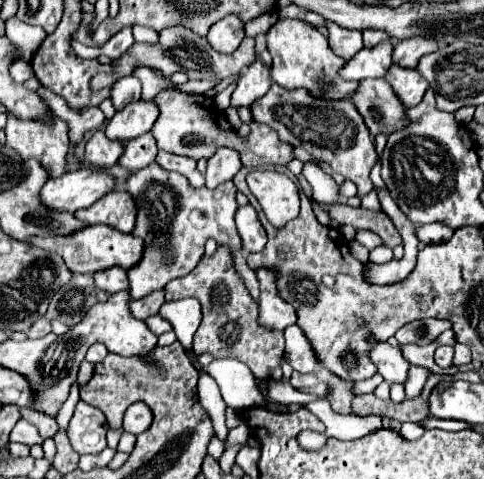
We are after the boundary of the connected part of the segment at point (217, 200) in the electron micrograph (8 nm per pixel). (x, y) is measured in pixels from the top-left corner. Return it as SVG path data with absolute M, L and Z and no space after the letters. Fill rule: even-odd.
M151 163L127 179L127 191L137 205L137 223L133 235L143 239L143 259L135 267L127 269L131 283L129 291L133 299L141 299L153 291L159 291L171 279L187 275L199 263L203 255L203 243L207 239L215 239L217 245L223 245L231 251L235 271L239 271L251 297L259 301L257 275L245 263L241 237L237 235L233 221L233 215L237 211L237 187L233 181L221 183L213 191L207 187L195 189L181 173L167 171L161 165Z

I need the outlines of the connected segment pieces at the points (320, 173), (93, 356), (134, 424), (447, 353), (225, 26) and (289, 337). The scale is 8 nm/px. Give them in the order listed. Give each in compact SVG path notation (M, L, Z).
M307 161L303 163L303 177L313 187L313 199L317 203L335 203L337 197L337 183L331 175L327 175L317 163Z
M95 343L95 345L91 345L91 347L89 347L89 351L87 351L87 361L89 361L89 363L99 363L107 353L109 353L109 351L107 351L107 347L103 347L103 345Z
M133 403L127 407L125 417L123 417L123 429L127 433L143 433L149 429L153 421L151 409L145 403Z
M447 345L437 347L437 351L435 351L435 363L439 367L443 367L443 369L451 367L453 365L453 347L447 347Z
M229 15L229 17L217 21L209 29L209 33L207 33L207 41L219 53L231 53L231 51L235 51L241 45L243 37L245 37L243 21L239 17L235 17L235 15Z
M291 325L285 329L285 355L291 361L291 367L299 373L315 373L321 363L315 359L311 341L307 335L303 335L303 329L299 325Z

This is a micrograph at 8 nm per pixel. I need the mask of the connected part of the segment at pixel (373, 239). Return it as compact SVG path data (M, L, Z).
M359 229L351 241L357 241L357 243L365 245L369 251L373 251L375 247L379 247L379 245L381 245L379 235L373 233L373 231L365 231L365 229Z

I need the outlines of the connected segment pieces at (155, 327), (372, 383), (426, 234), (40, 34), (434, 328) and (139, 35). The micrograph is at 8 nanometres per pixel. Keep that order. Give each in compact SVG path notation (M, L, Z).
M155 315L155 317L151 317L151 319L147 319L147 325L151 327L151 331L155 333L155 335L161 335L161 333L167 333L167 331L173 331L173 327L163 319L163 317L159 317L159 315Z
M377 373L375 377L371 377L371 379L365 379L365 381L357 381L355 383L355 387L353 387L353 393L355 395L361 395L361 393L371 393L379 383L383 382L383 377Z
M431 223L431 225L419 225L417 237L425 243L441 243L447 241L453 235L451 227L445 227L445 223Z
M11 17L7 21L7 33L5 33L5 37L13 45L13 49L15 49L15 53L17 53L19 59L31 61L31 57L35 55L35 51L39 51L39 47L43 45L43 39L47 37L47 33L41 27L33 27L29 23L19 21L17 17Z
M419 319L419 321L411 321L411 323L403 325L395 333L395 337L401 345L403 343L429 345L431 341L437 339L437 335L441 335L447 329L451 329L451 323L447 323L445 319Z
M135 25L132 32L136 42L155 44L158 41L158 33L148 27Z

